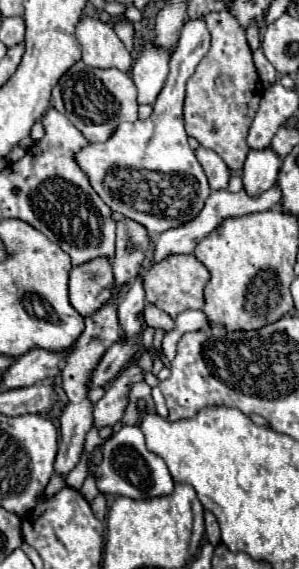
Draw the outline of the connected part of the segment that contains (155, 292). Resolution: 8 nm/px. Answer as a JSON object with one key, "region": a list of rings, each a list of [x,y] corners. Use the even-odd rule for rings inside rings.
{"region":[[[172,255],[156,267],[146,267],[144,275],[144,291],[146,301],[154,303],[162,311],[166,311],[172,319],[176,319],[186,309],[202,309],[204,307],[204,287],[210,279],[208,269],[194,255]]]}

